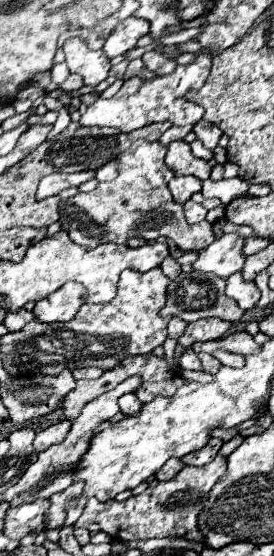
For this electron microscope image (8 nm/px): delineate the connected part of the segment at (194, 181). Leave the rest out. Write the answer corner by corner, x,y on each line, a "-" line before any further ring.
174,176
170,180
170,192
172,192
172,198
178,202
178,204
184,204
190,200
192,194
200,192
202,190
202,182
194,176

